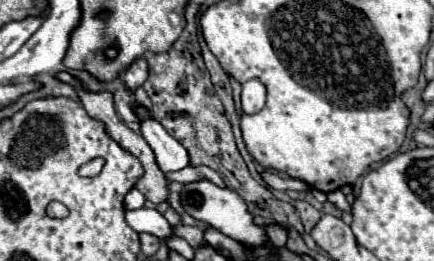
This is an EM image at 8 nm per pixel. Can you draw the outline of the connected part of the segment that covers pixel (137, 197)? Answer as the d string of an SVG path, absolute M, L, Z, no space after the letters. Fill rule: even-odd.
M133 188L127 196L125 196L125 208L127 210L135 210L135 208L143 208L145 206L145 198L143 198L143 194L137 190L137 188Z

